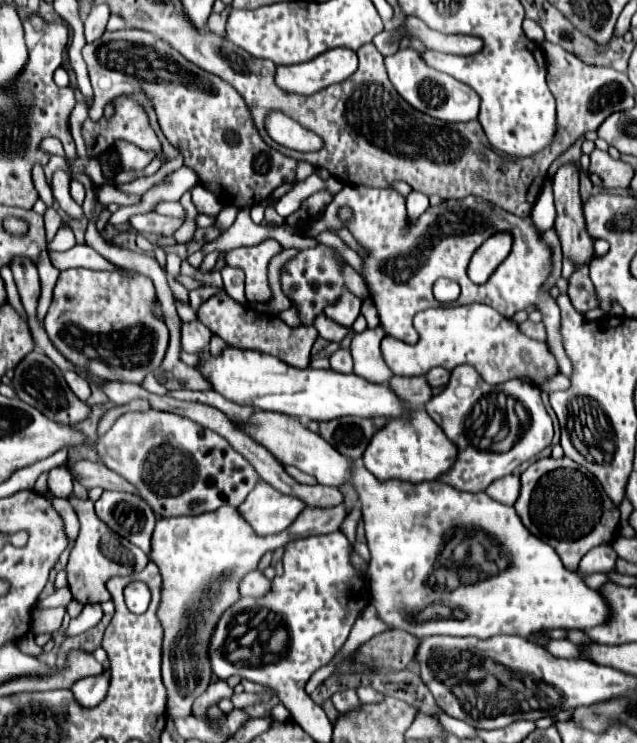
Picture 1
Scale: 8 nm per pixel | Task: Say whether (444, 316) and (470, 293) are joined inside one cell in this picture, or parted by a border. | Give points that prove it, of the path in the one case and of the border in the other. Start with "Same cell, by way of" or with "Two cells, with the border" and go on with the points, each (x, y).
Two cells, with the border (455, 304), (470, 305), (480, 303), (496, 309), (503, 317), (511, 318)

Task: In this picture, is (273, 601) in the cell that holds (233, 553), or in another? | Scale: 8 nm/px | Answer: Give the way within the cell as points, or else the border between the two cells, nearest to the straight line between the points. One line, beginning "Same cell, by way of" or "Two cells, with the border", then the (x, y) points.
Two cells, with the border (209, 649), (211, 637), (214, 635), (219, 621), (232, 606), (235, 606), (235, 603), (239, 602), (240, 596)

